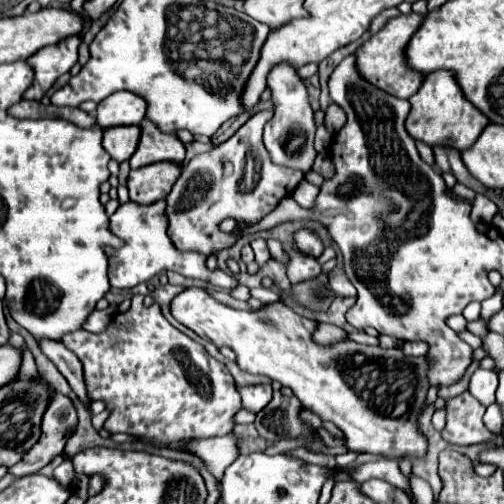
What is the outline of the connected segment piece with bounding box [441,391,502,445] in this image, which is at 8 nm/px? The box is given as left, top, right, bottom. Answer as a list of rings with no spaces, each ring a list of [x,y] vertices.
[[[469,391],[446,400],[446,425],[441,431],[442,437],[454,445],[474,445],[486,441],[498,441],[500,435],[488,435],[484,431],[482,415],[486,407],[472,399]]]

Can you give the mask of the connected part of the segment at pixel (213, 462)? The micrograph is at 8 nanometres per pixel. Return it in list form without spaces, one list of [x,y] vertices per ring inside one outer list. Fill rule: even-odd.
[[[230,433],[230,435],[224,435],[224,437],[208,437],[208,439],[190,439],[190,441],[174,441],[172,445],[164,445],[164,447],[170,447],[170,449],[176,449],[176,451],[186,451],[186,453],[190,453],[190,455],[196,455],[204,465],[206,465],[206,469],[214,475],[214,479],[218,481],[218,485],[220,485],[220,481],[222,481],[222,475],[224,475],[224,469],[240,455],[240,451],[238,451],[238,441],[236,441],[236,435],[234,433]]]

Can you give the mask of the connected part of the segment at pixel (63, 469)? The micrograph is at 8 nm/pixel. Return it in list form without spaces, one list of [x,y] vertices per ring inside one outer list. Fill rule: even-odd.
[[[66,457],[56,469],[54,469],[54,479],[58,479],[64,487],[68,487],[74,479],[74,467],[72,467],[72,461]]]

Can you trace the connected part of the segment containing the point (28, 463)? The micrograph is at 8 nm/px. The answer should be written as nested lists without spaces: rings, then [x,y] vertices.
[[[50,395],[48,407],[42,415],[42,435],[38,443],[22,457],[20,463],[12,465],[8,473],[16,479],[32,475],[46,467],[54,457],[62,455],[68,435],[76,429],[76,421],[72,401],[64,395]]]

